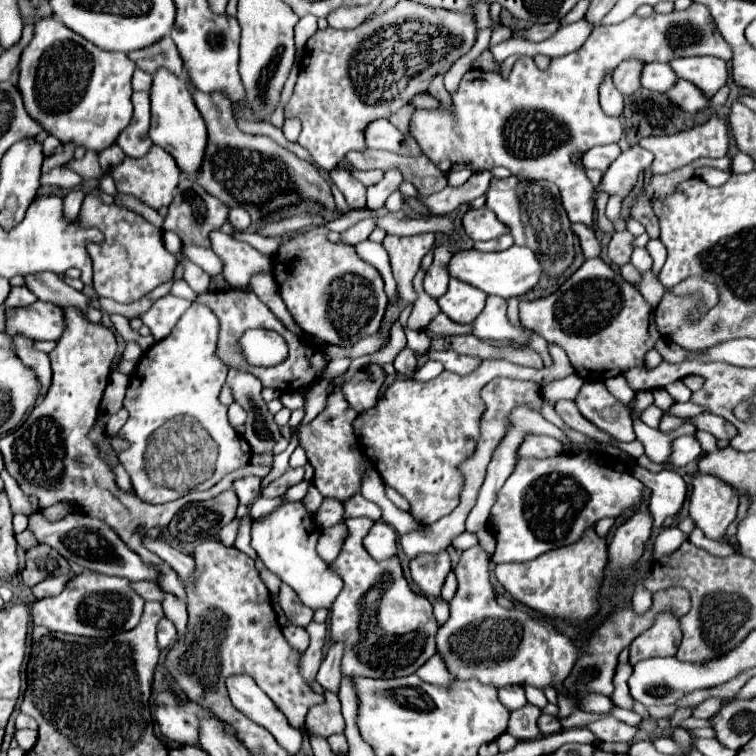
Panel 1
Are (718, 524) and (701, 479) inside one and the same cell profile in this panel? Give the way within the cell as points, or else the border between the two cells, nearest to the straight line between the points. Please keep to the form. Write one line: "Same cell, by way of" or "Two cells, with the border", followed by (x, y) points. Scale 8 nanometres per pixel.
Same cell, by way of (706, 515)

